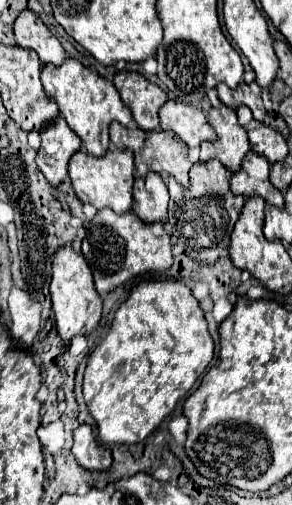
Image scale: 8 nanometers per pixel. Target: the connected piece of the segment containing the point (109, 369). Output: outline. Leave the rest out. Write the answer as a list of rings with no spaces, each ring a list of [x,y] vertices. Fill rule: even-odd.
[[[157,280],[135,286],[121,304],[105,340],[91,352],[85,368],[83,396],[91,416],[97,422],[99,440],[103,444],[137,444],[153,434],[159,424],[189,394],[197,378],[203,374],[215,354],[207,320],[193,292],[179,280]]]

